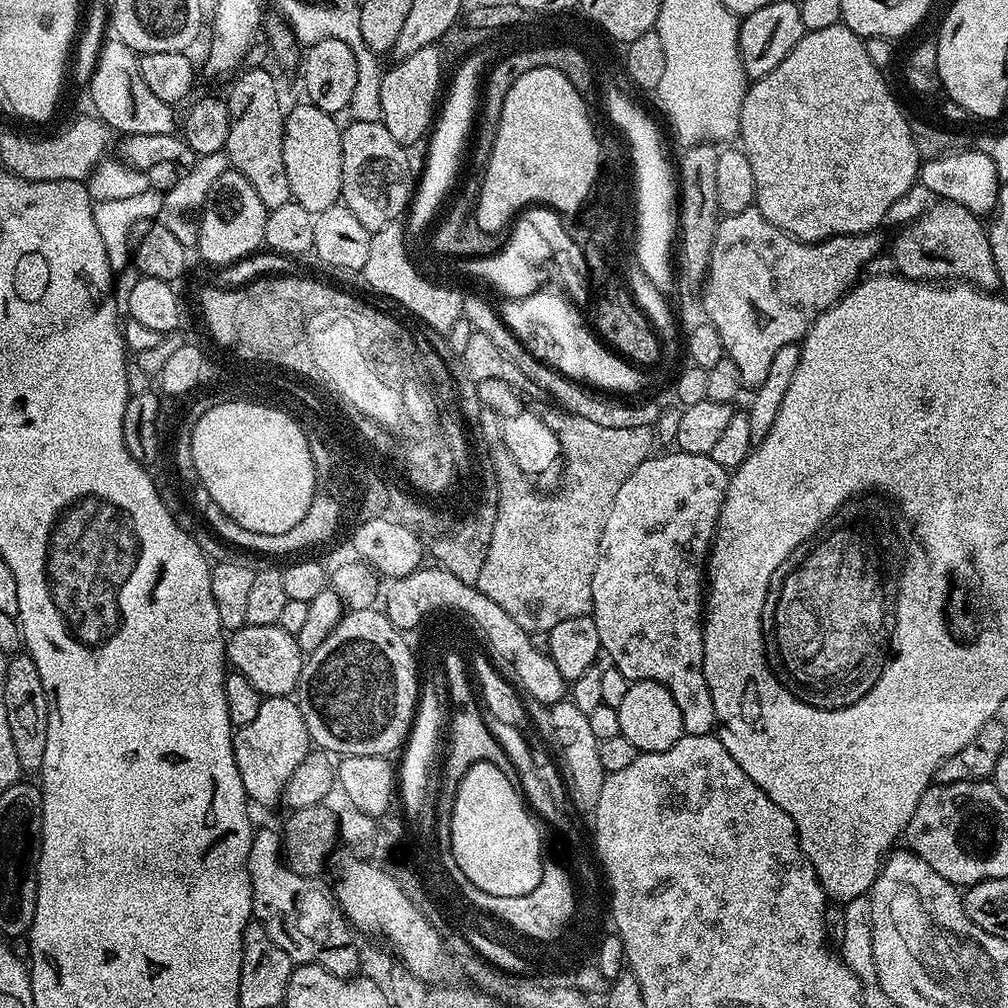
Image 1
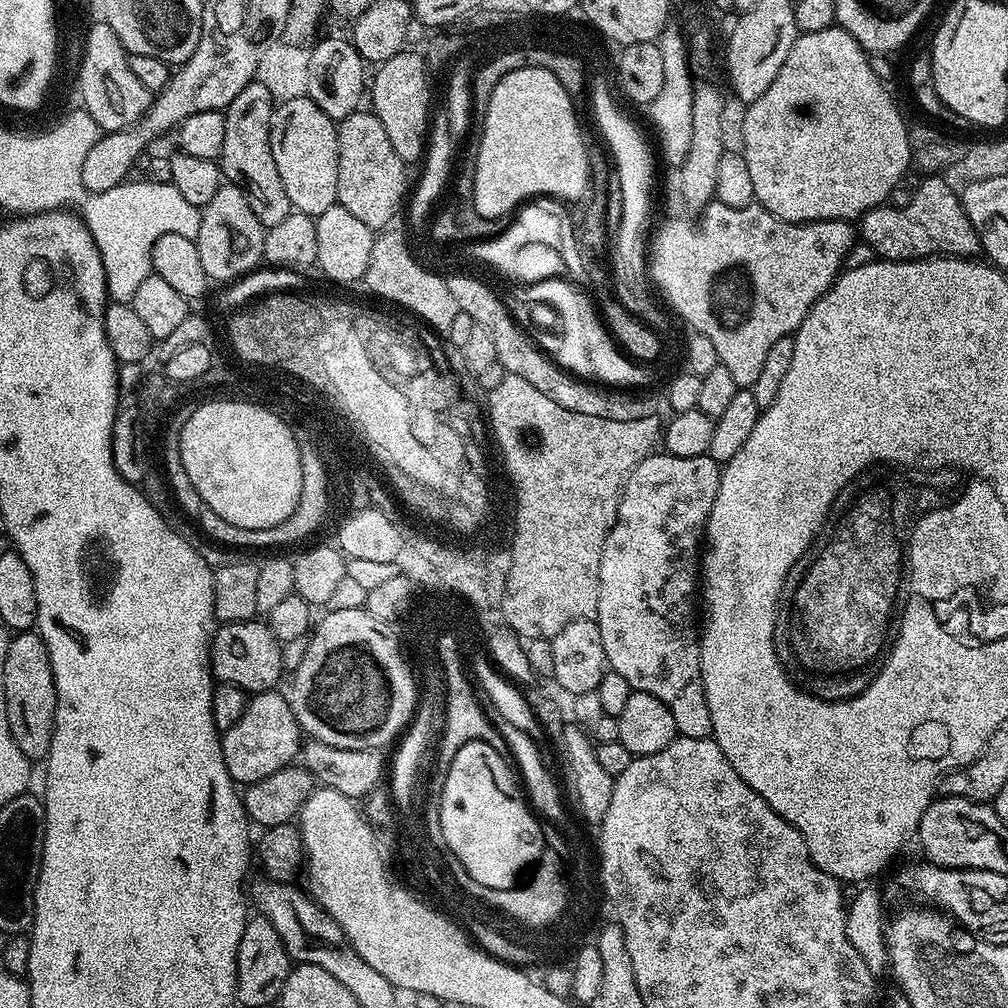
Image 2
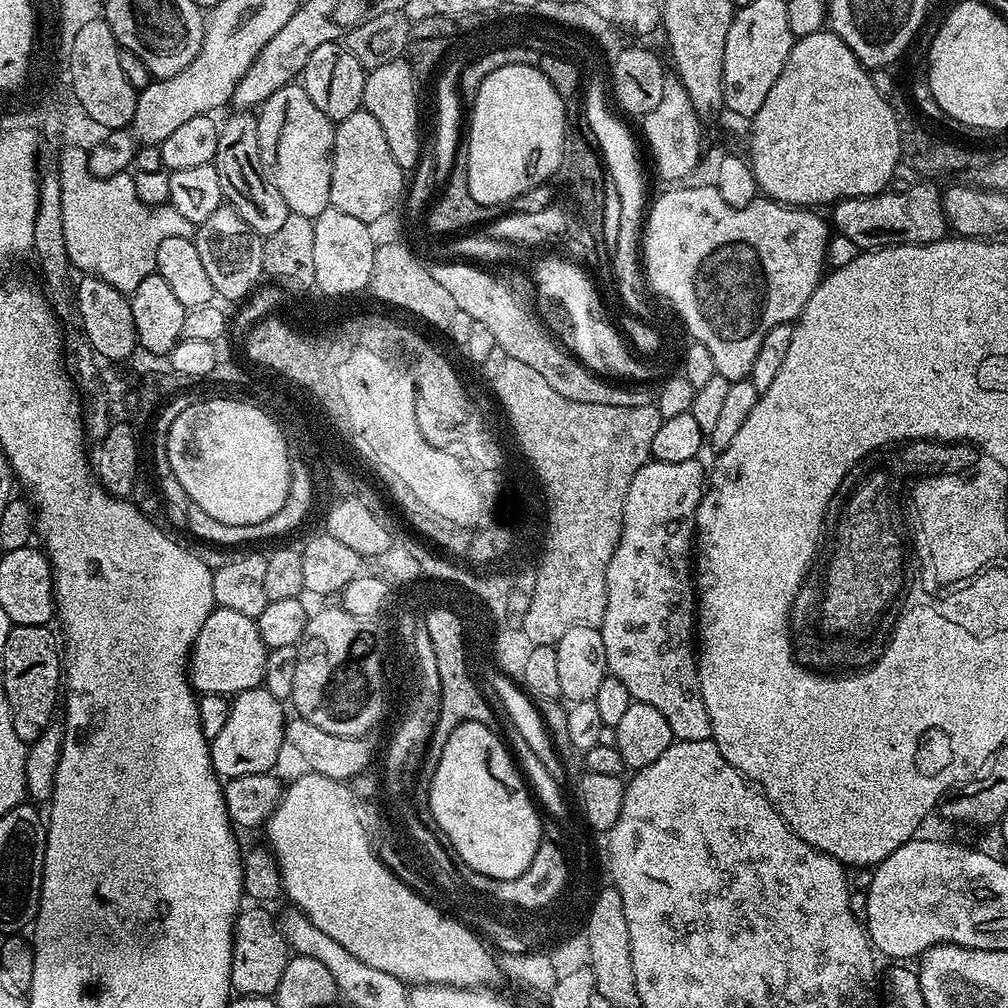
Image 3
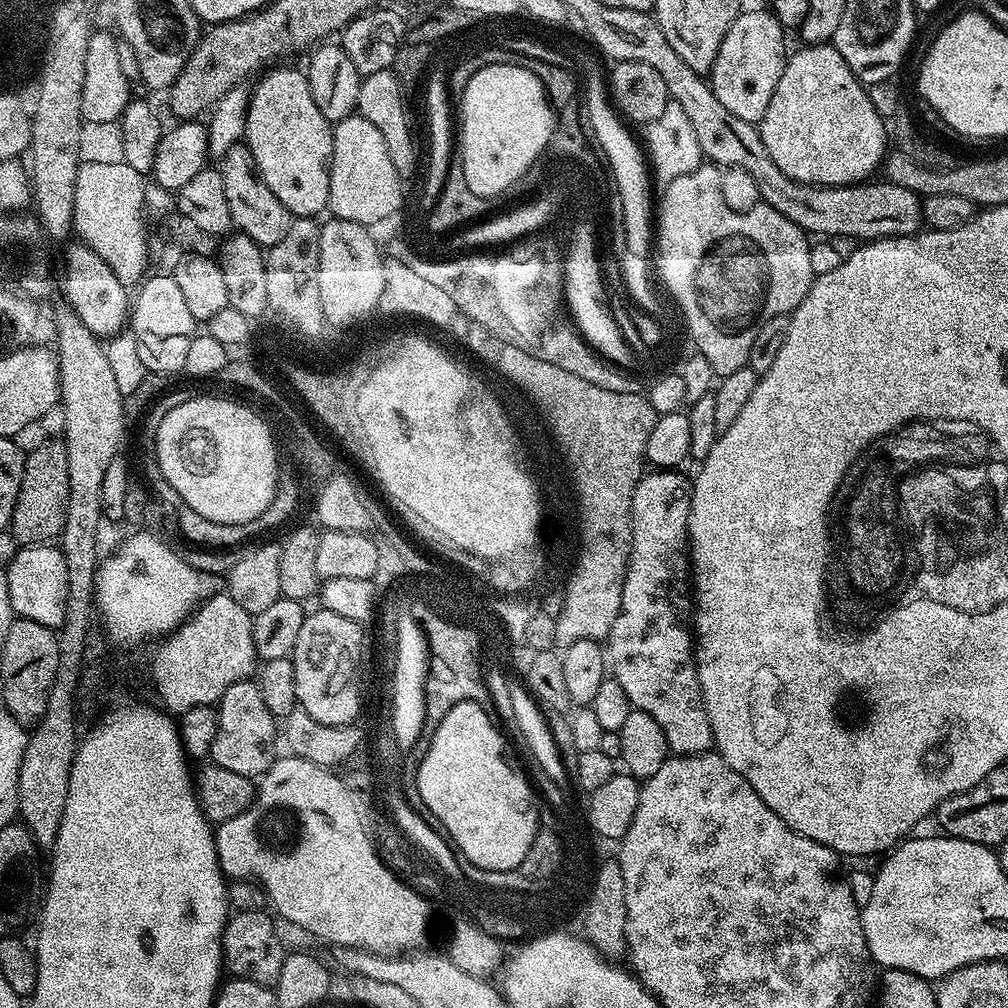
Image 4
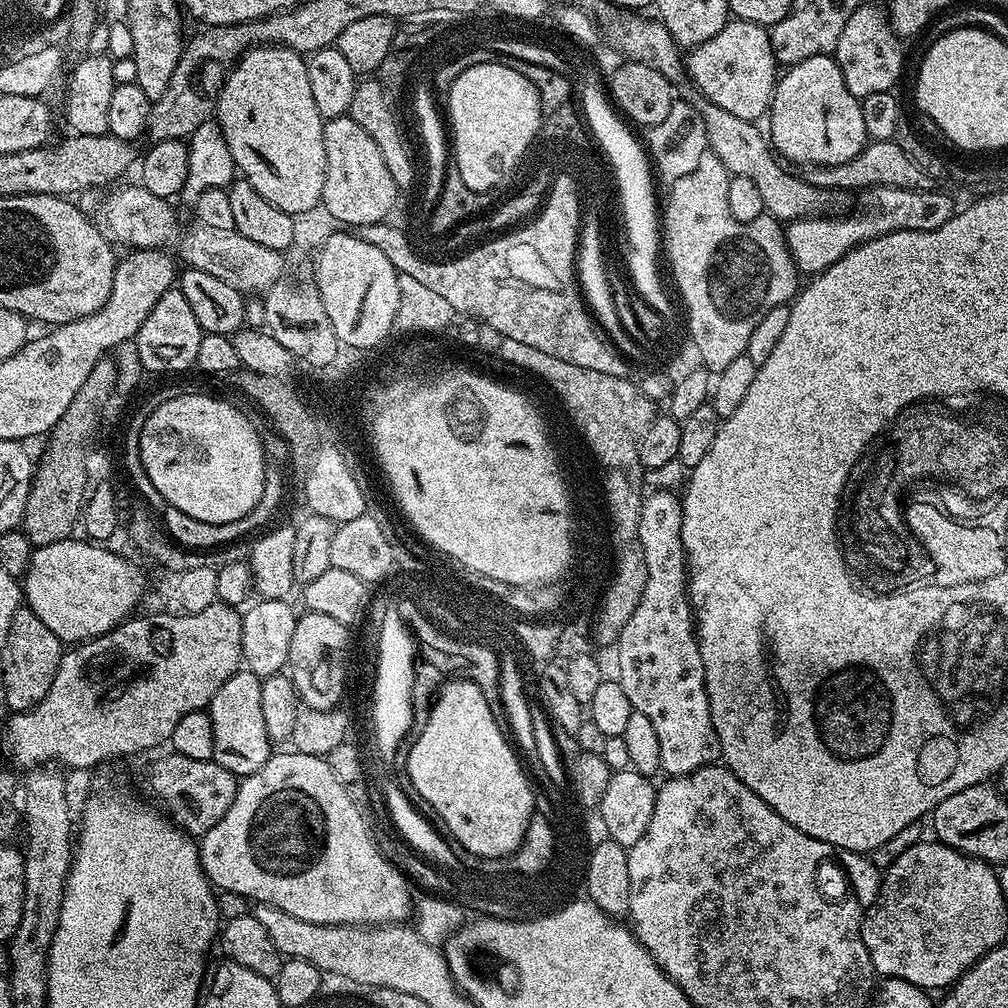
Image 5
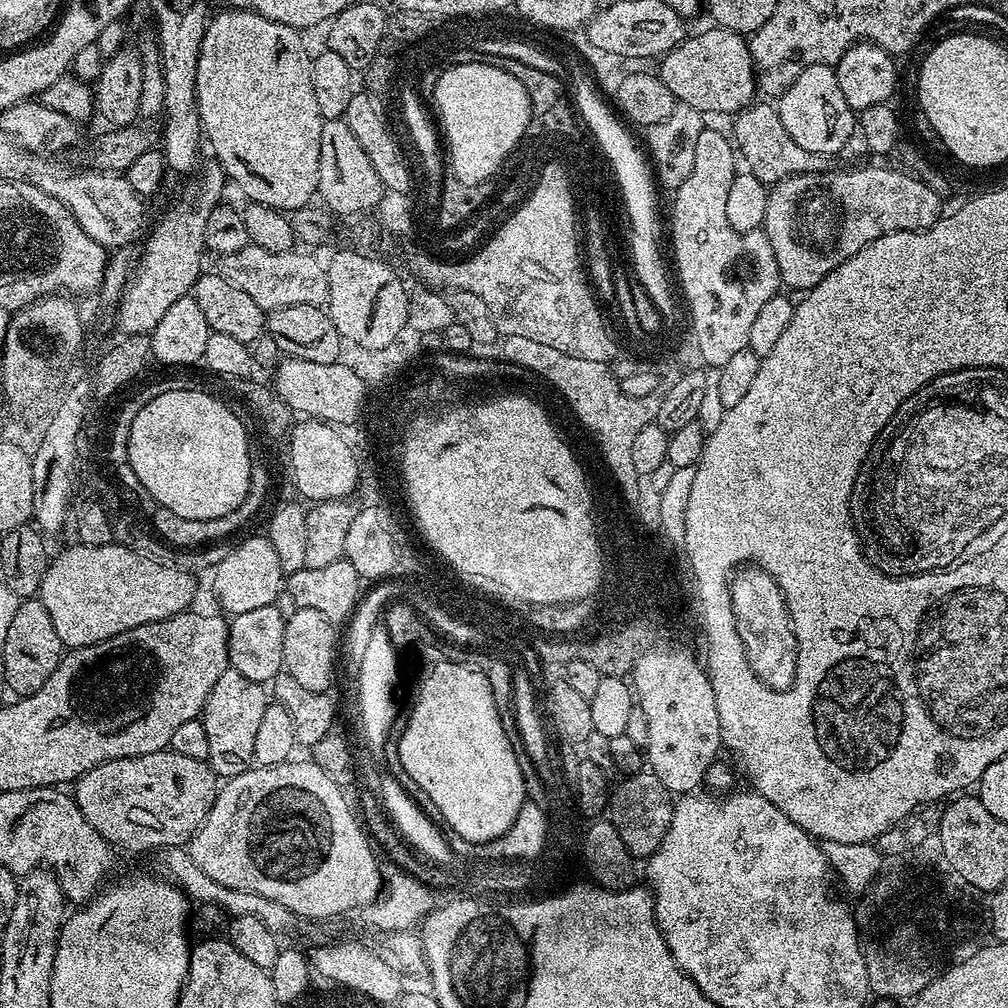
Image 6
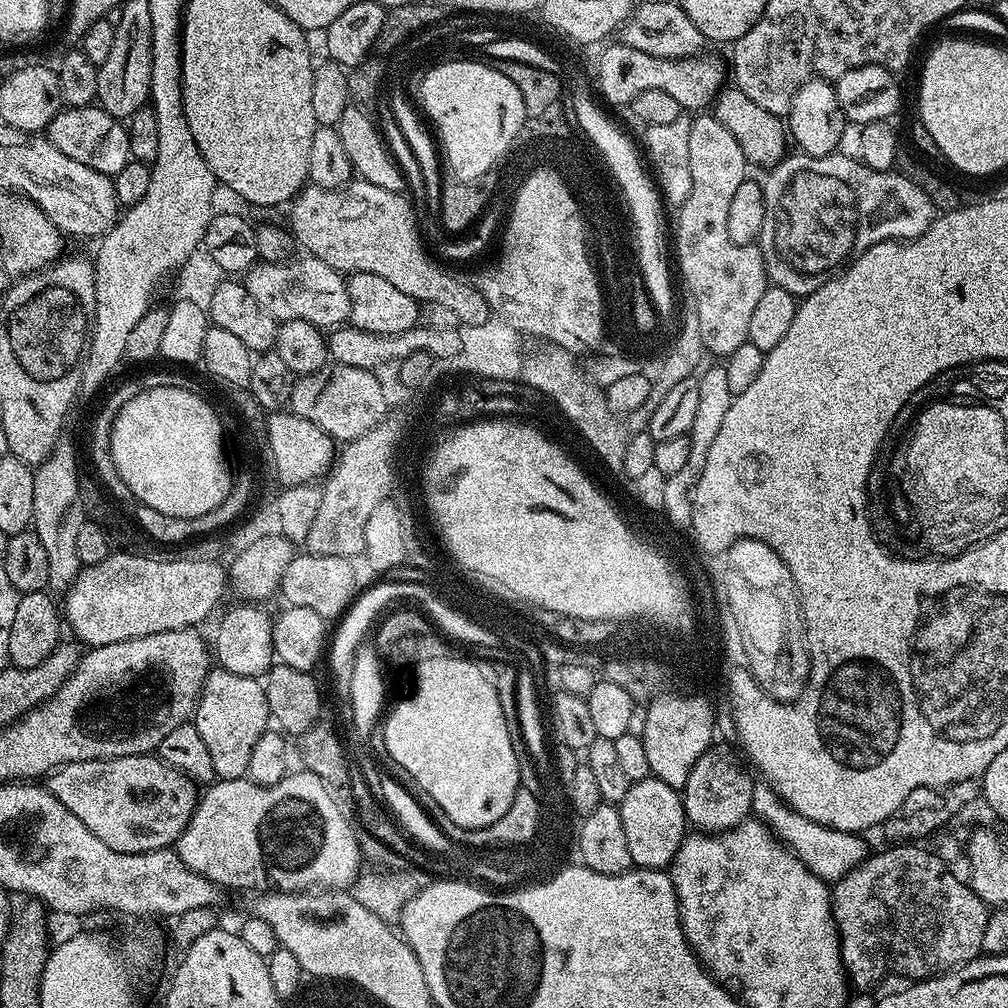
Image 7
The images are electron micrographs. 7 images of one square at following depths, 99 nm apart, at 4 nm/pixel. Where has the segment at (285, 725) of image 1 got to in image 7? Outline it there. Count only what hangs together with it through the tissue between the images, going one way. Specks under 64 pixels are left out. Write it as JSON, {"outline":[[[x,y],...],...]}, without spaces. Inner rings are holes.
{"outline":[[[213,667],[196,702],[194,723],[198,734],[202,734],[202,742],[206,742],[206,750],[210,750],[217,777],[221,780],[241,779],[250,766],[250,753],[254,745],[270,728],[263,683],[255,676],[230,674],[230,670]]]}

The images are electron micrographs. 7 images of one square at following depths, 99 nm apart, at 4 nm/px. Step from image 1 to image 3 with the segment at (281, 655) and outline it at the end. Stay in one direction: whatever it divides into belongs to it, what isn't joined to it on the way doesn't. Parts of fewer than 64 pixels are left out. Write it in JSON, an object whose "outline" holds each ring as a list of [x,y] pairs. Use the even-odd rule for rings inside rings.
{"outline":[[[215,607],[206,618],[192,648],[190,679],[193,689],[200,694],[213,692],[231,698],[242,690],[261,687],[269,651],[262,642],[262,634],[258,634],[253,617]]]}

